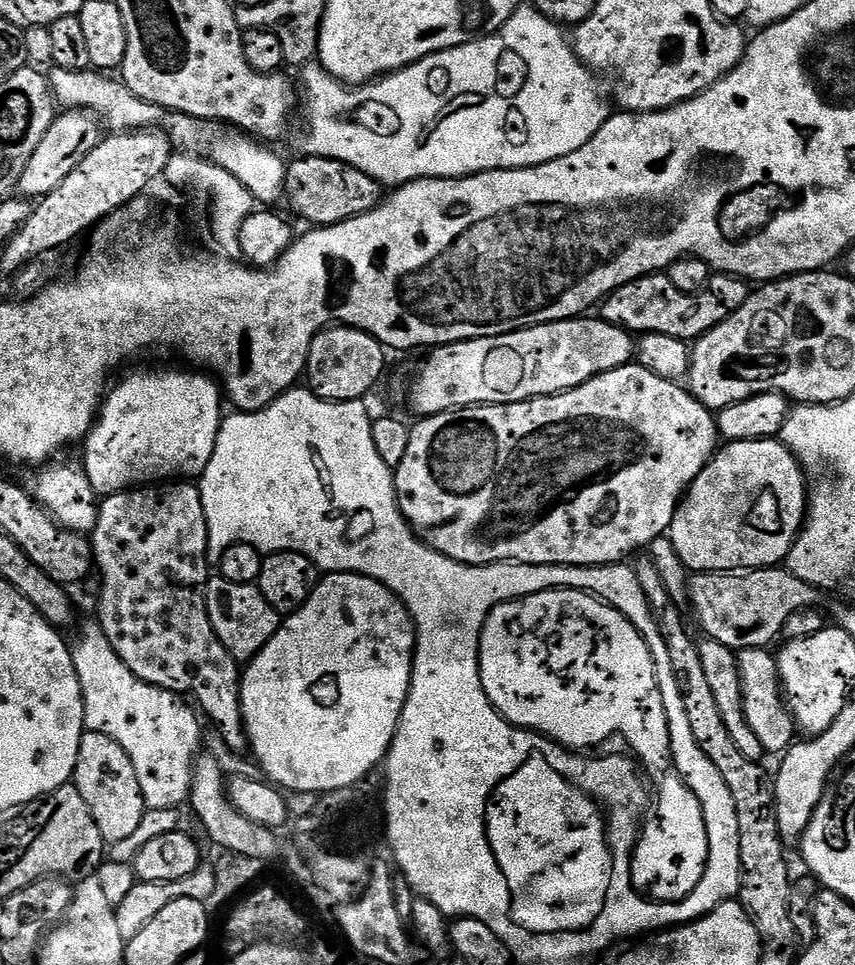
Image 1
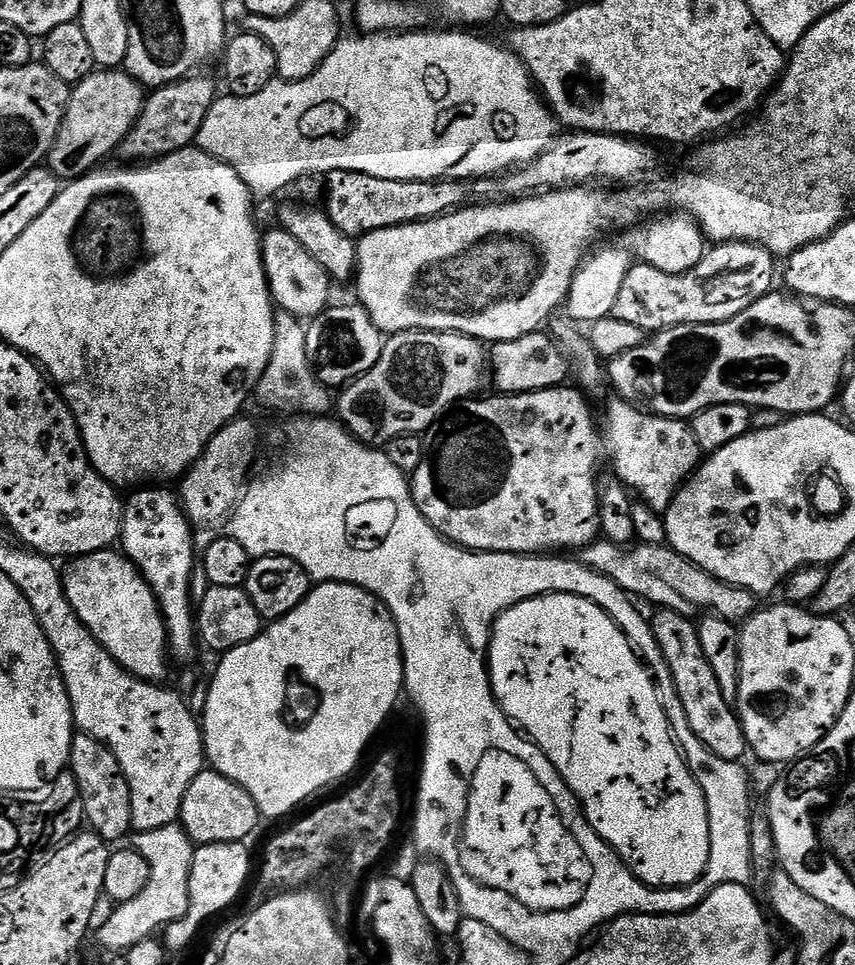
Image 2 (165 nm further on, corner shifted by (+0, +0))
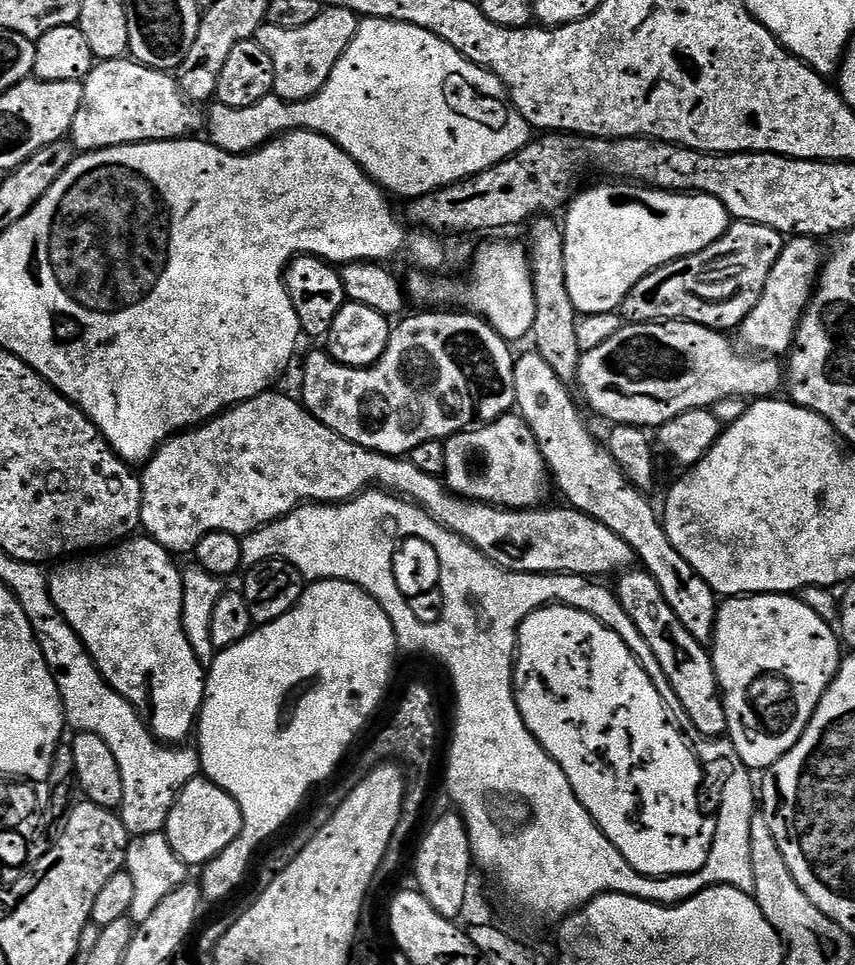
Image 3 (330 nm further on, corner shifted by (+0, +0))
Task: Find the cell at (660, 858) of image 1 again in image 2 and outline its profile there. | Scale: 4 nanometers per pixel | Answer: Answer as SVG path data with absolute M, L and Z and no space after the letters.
M547 592L544 596L535 596L510 606L492 625L492 640L488 644L488 677L492 680L492 697L500 703L500 709L527 739L540 747L546 758L550 758L554 770L558 770L568 789L580 801L580 807L584 809L584 816L592 829L617 852L624 865L643 884L649 884L652 888L686 888L695 880L699 880L708 865L712 845L708 803L698 782L692 777L691 770L688 769L688 763L676 743L676 737L672 735L672 728L660 705L656 681L651 671L640 659L626 634L622 634L617 624L600 609L600 605L574 594Z

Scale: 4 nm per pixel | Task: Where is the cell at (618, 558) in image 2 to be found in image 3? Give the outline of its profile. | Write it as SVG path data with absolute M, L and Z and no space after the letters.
M266 391L261 396L235 404L197 427L177 432L143 465L139 473L142 490L140 528L167 552L191 553L200 539L211 532L229 532L243 538L249 532L257 532L262 526L282 519L301 504L343 504L345 500L353 500L375 486L420 505L443 528L473 544L482 555L490 558L490 562L508 572L608 578L604 576L611 572L620 574L633 567L632 547L618 538L610 526L602 526L602 522L579 512L577 508L497 508L494 504L455 496L441 477L422 474L411 459L384 456L381 452L371 452L342 438L342 434L330 430L330 426L318 422L318 418L314 418L299 399L291 400L276 391Z

